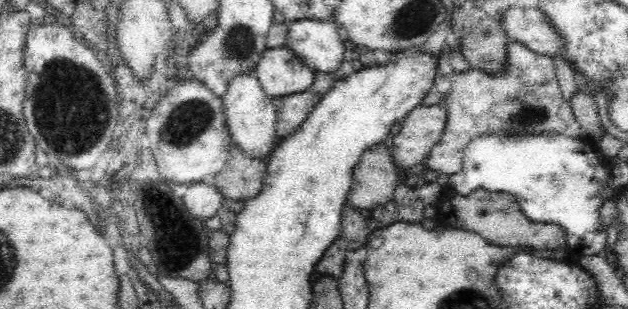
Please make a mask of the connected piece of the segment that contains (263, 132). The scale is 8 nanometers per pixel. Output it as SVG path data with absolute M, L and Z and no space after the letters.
M255 73L236 76L222 97L226 124L232 141L249 157L261 160L273 151L277 123L274 101L274 98L265 93Z

